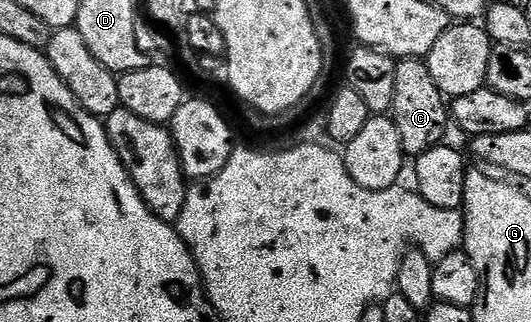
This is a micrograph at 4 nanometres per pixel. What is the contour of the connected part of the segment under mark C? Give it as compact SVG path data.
M423 59L398 60L395 64L394 89L390 114L397 125L397 133L401 133L404 156L418 157L440 146L444 142L443 134L449 128L449 107L443 91L437 89L437 81L433 81L433 73L429 73L426 62Z

